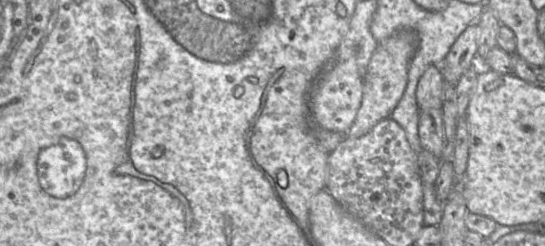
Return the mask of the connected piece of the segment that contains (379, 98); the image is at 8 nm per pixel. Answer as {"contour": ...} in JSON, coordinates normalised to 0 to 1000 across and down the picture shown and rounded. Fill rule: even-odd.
{"contour":[[[739,118],[694,171],[673,268],[666,329],[666,386],[653,480],[633,557],[659,561],[697,492],[717,472],[743,370],[750,260],[769,187],[769,150],[756,118]]]}

